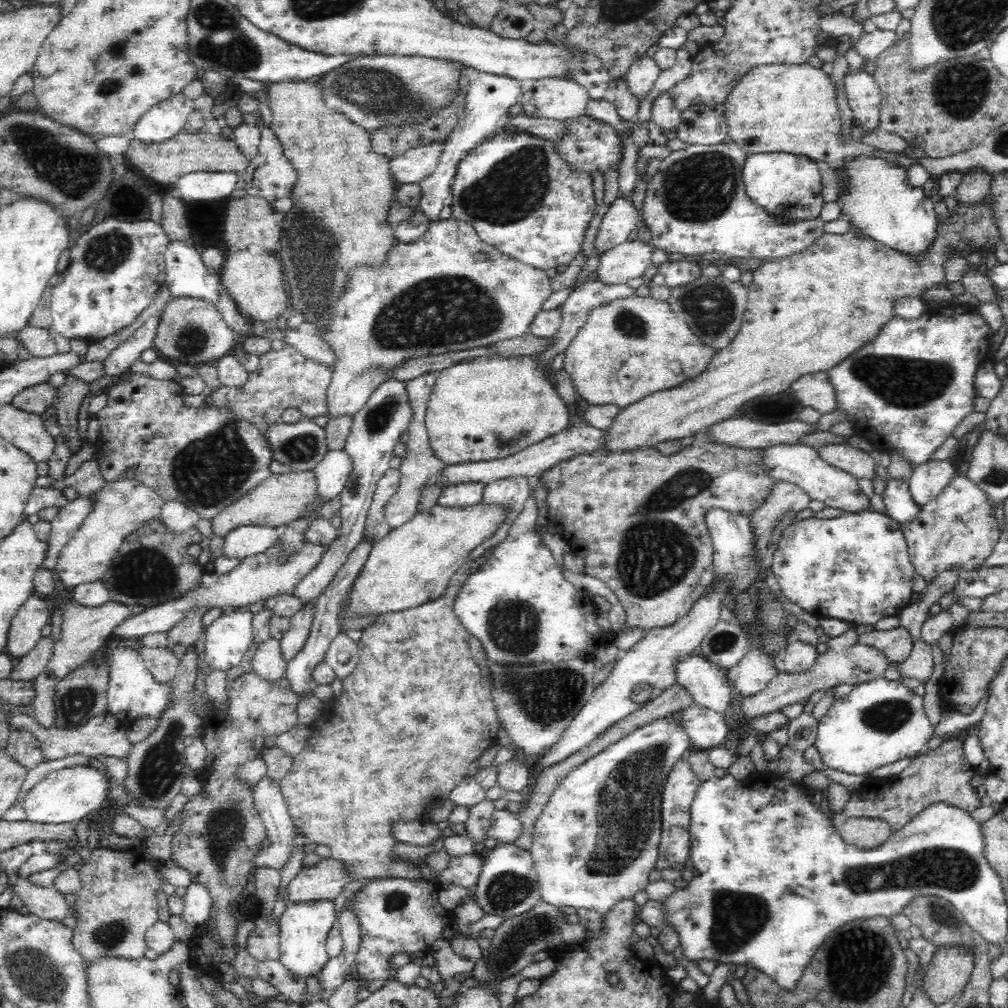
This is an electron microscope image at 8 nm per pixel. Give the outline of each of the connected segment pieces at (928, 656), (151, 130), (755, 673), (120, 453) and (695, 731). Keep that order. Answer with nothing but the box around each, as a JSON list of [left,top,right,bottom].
[[892,636,934,684],[132,94,192,146],[726,646,778,698],[94,372,274,520],[684,704,730,752]]

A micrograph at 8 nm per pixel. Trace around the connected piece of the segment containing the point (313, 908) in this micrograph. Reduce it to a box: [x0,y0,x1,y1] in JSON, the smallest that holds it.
[278,900,336,978]

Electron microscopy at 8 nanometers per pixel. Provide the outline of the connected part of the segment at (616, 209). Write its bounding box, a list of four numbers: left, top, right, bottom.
[592,196,640,256]

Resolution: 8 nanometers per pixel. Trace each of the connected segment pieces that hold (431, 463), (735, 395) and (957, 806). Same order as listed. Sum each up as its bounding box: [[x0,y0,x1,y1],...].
[[384,372,446,528],[610,198,998,450],[844,742,982,834]]

